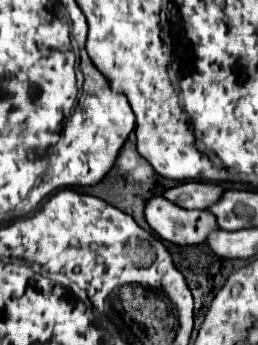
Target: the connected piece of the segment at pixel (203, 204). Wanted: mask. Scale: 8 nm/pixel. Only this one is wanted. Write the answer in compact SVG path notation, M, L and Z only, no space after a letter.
M186 182L164 192L164 196L182 208L210 208L224 194L224 186L214 182Z

